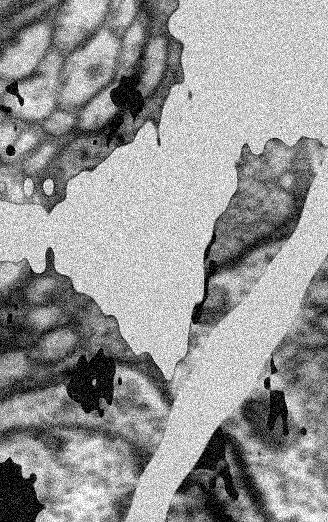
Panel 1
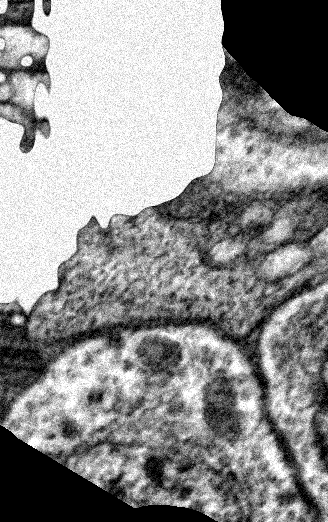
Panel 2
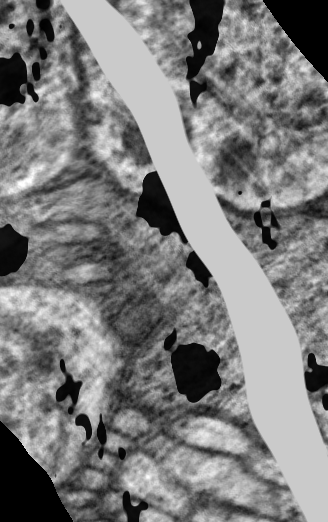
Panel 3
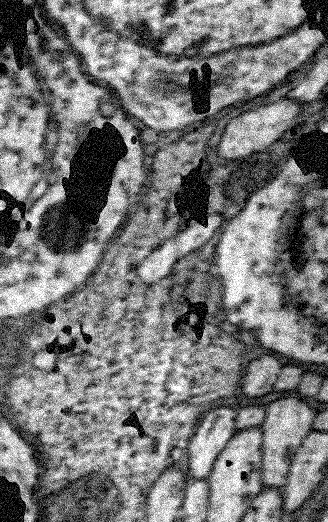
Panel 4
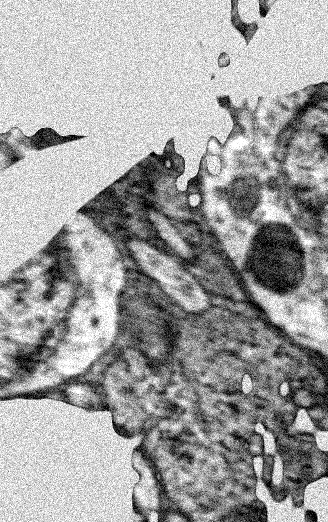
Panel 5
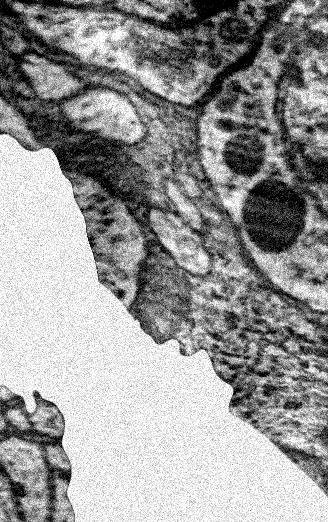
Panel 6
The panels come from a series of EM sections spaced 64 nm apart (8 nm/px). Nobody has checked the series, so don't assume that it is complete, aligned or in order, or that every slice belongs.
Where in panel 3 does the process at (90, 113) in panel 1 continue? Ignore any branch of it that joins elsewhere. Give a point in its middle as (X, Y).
(206, 430)

